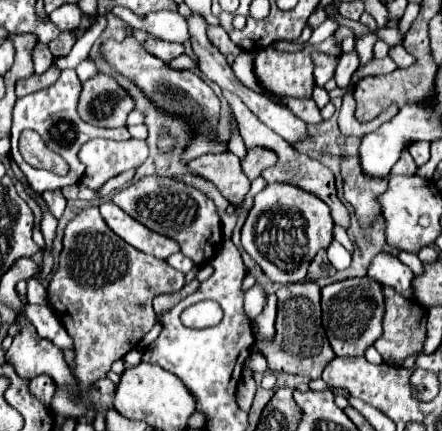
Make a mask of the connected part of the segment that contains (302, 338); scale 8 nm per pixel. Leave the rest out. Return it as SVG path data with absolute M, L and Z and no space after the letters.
M296 282L282 286L278 292L278 318L276 318L276 336L272 344L258 344L260 352L266 356L270 370L300 374L306 378L320 378L322 370L330 360L334 360L334 352L326 340L326 332L320 326L320 286L316 282Z

